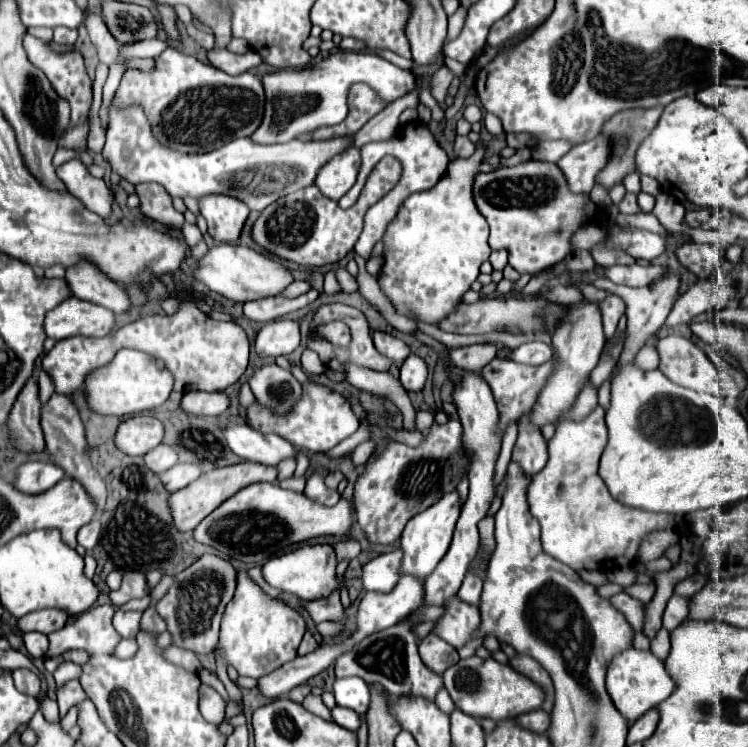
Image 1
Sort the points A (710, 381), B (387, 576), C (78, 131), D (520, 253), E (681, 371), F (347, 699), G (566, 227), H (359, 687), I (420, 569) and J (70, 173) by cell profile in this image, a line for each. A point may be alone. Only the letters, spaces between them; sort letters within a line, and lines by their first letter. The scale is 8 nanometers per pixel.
A E
B
C
D G
F H
I
J

